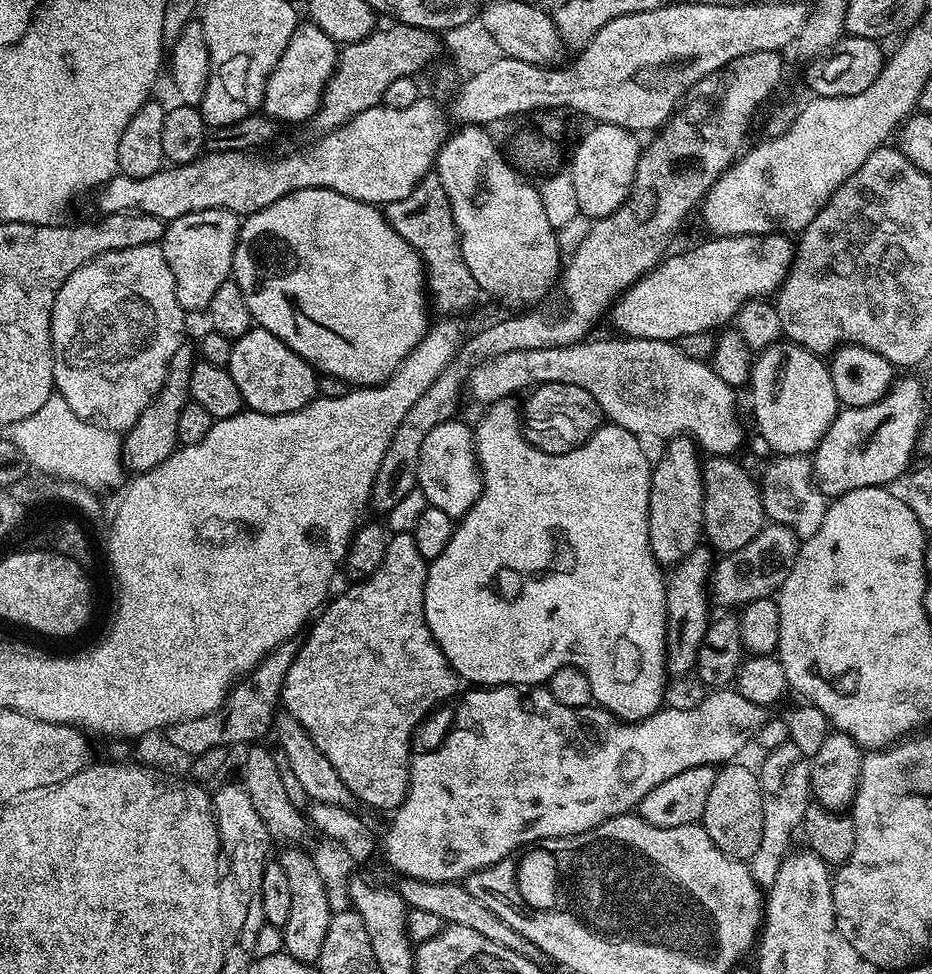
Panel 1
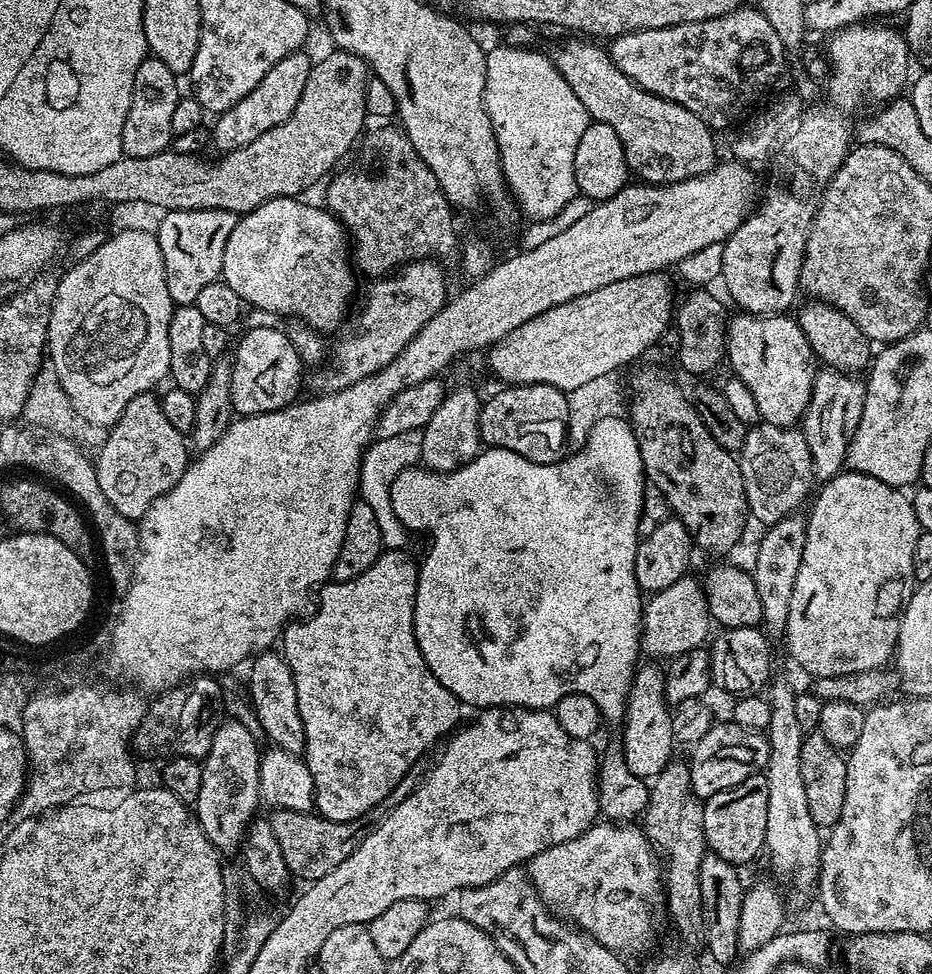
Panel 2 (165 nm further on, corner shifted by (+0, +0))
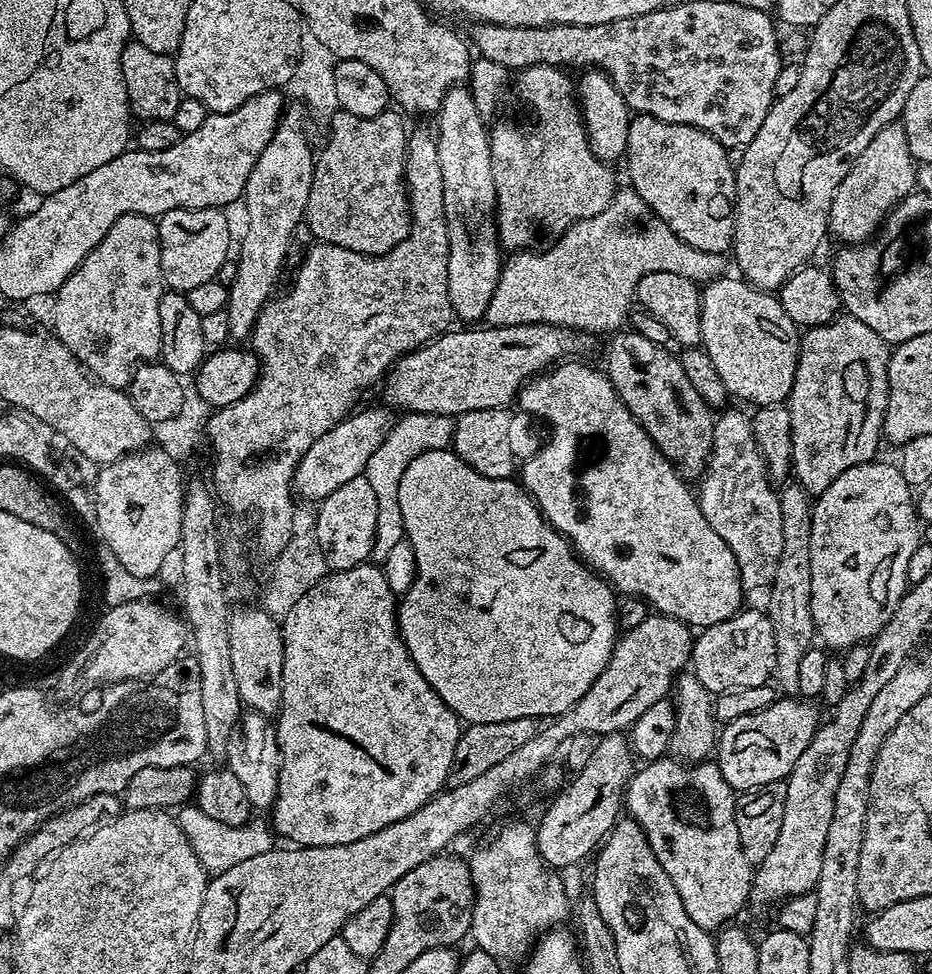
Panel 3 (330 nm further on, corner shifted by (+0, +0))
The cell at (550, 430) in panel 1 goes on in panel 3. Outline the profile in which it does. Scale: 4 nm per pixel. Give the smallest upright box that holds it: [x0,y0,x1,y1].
[450,407,541,480]

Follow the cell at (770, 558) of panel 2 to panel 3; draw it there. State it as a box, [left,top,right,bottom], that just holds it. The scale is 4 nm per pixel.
[786,314,889,497]

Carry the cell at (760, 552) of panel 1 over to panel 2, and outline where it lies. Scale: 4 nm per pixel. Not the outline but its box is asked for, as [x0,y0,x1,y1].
[640,574,710,662]

